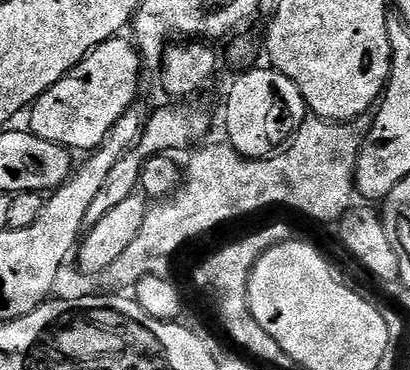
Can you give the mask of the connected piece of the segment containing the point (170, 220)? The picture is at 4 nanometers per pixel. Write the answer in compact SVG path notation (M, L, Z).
M314 114L308 115L290 147L266 160L249 160L227 142L204 143L196 147L190 153L191 161L185 164L186 176L179 191L174 196L148 207L147 217L141 226L139 236L133 238L133 243L126 248L125 254L121 254L121 258L117 258L117 262L113 262L113 266L109 266L109 270L103 273L102 283L107 283L111 287L108 289L111 290L131 290L150 276L167 276L170 273L171 259L190 240L195 240L198 236L229 223L230 220L251 216L262 208L275 208L280 204L281 207L292 208L293 211L300 212L311 220L334 225L351 211L353 207L351 199L356 199L357 196L355 171L364 133L358 132L355 127L356 125L351 122L332 122L322 120L320 116Z

